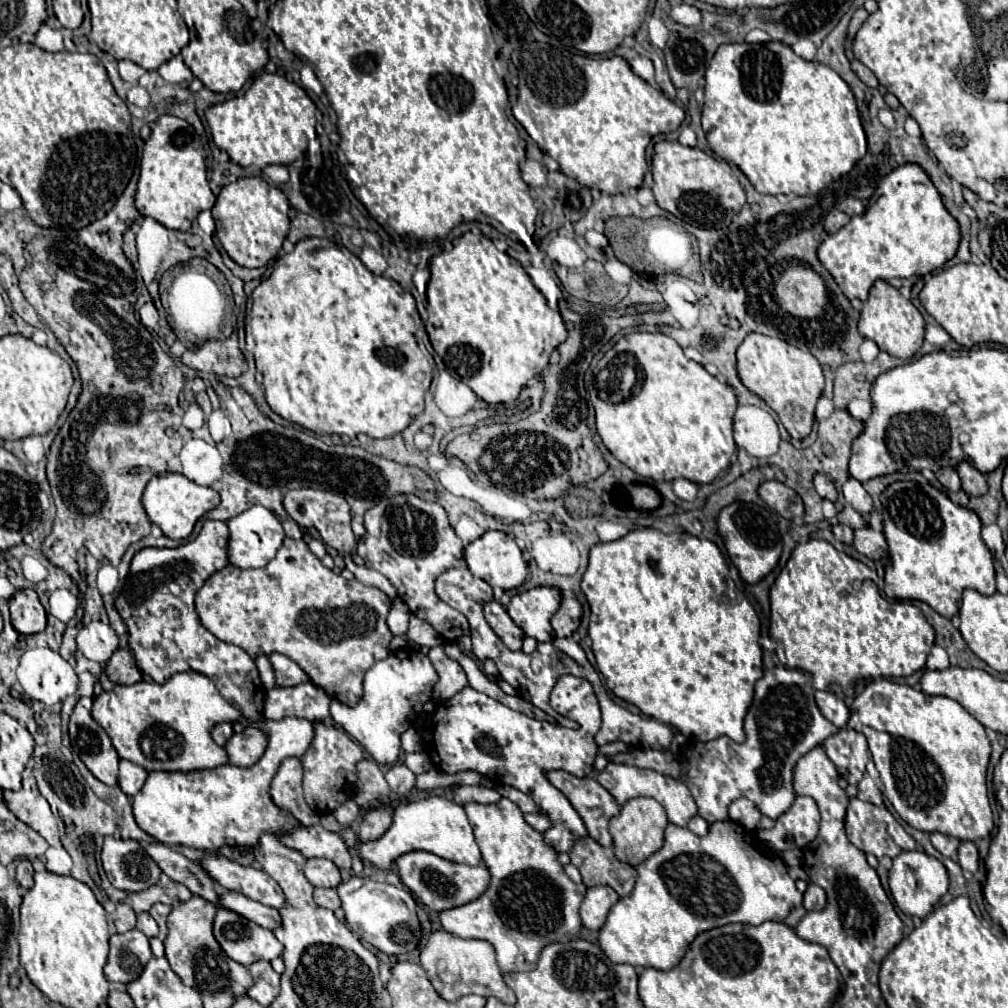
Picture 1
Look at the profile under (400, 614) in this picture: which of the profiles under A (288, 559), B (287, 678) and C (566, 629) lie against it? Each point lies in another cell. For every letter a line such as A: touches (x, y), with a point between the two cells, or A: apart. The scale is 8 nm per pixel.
A: touches (386, 619)
B: apart
C: apart

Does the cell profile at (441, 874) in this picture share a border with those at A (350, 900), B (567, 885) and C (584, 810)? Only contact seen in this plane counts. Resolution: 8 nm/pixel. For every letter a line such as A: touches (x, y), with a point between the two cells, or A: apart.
A: touches (412, 895)
B: touches (464, 904)
C: apart

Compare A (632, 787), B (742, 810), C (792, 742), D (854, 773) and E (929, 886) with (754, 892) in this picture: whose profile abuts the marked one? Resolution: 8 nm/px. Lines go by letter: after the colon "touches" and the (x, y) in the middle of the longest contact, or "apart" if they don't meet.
A: touches (677, 825)
B: touches (740, 825)
C: touches (718, 821)
D: apart
E: apart

